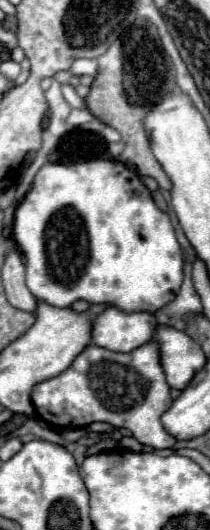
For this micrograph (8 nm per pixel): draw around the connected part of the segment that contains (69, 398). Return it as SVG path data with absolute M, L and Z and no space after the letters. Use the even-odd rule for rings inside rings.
M152 341L140 345L130 353L114 353L90 343L64 373L52 377L50 381L42 381L34 387L32 403L40 419L52 427L74 429L74 427L88 427L94 421L106 421L114 427L124 427L132 431L132 435L142 445L150 445L152 449L170 449L176 443L176 439L168 435L160 423L160 415L172 405L172 397L170 397L170 387L164 379L164 371L160 367L158 345Z

